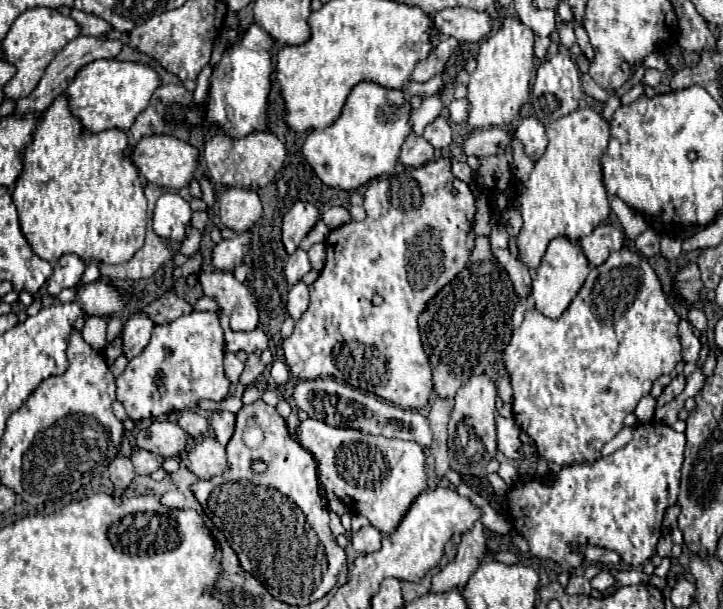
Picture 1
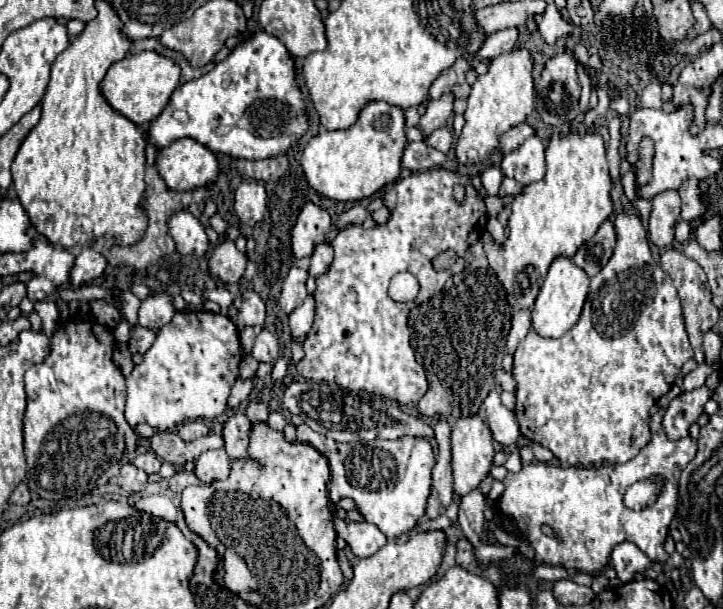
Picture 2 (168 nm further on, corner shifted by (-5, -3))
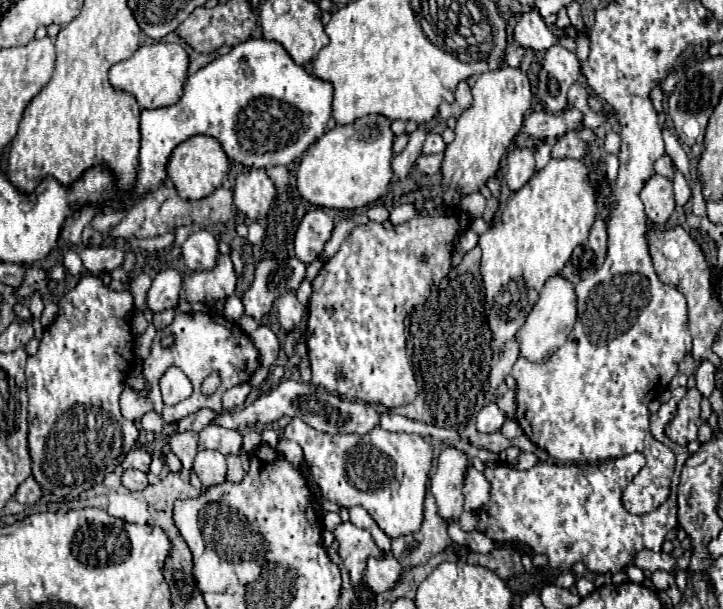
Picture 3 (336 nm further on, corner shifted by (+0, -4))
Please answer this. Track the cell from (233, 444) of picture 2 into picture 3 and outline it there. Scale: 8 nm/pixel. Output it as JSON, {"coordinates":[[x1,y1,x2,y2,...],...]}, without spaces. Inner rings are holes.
{"coordinates":[[248,454,244,456,226,456,226,464,228,464,228,480,232,482,240,482,244,478,244,474,248,472]]}

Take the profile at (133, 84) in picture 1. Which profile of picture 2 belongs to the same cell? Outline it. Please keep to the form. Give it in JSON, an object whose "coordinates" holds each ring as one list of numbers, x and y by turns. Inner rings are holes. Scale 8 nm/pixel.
{"coordinates":[[143,51,143,53,127,55,125,59,113,63,105,79,101,81,101,91,115,111,123,113,133,123,145,127,165,109,171,93,179,85,179,75,181,69,173,59,159,55,157,51]]}

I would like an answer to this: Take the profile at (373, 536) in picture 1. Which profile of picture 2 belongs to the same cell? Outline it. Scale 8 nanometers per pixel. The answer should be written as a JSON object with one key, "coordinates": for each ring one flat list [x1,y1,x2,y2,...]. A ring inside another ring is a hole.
{"coordinates":[[334,516,333,522,337,536,346,541,347,545,351,547,351,551,359,559,377,553,387,543,385,535,373,523,367,523,367,521,363,521,363,523,347,522,338,516]]}

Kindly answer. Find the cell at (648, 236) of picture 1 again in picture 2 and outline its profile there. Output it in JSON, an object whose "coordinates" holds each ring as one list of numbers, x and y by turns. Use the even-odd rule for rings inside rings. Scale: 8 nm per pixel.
{"coordinates":[[661,191,651,201,649,237,657,247,669,247,673,243,675,221,681,213,681,197,677,191]]}

